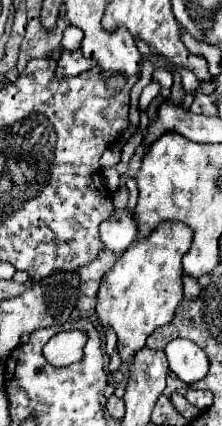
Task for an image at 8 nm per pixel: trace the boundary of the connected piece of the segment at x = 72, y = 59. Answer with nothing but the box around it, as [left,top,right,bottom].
[55,50,94,78]

